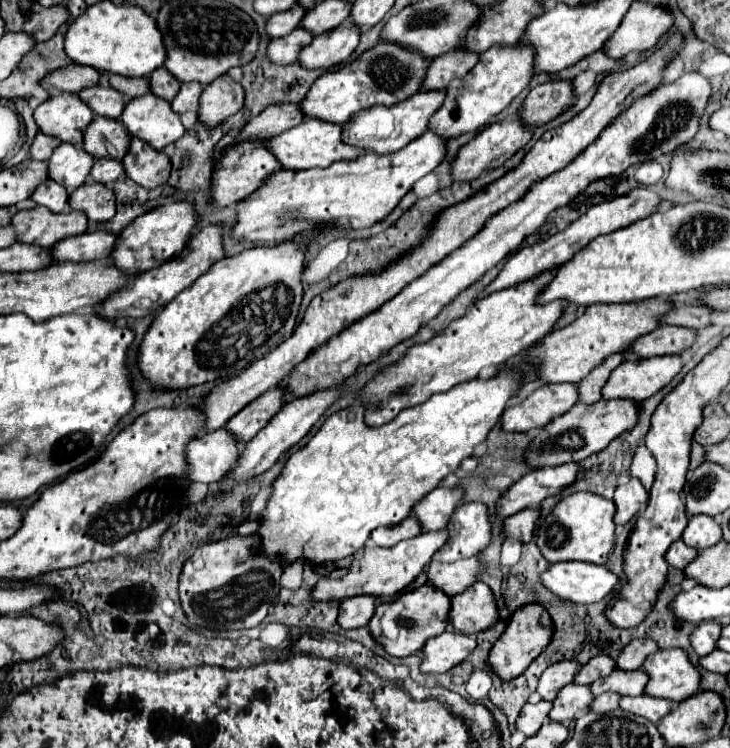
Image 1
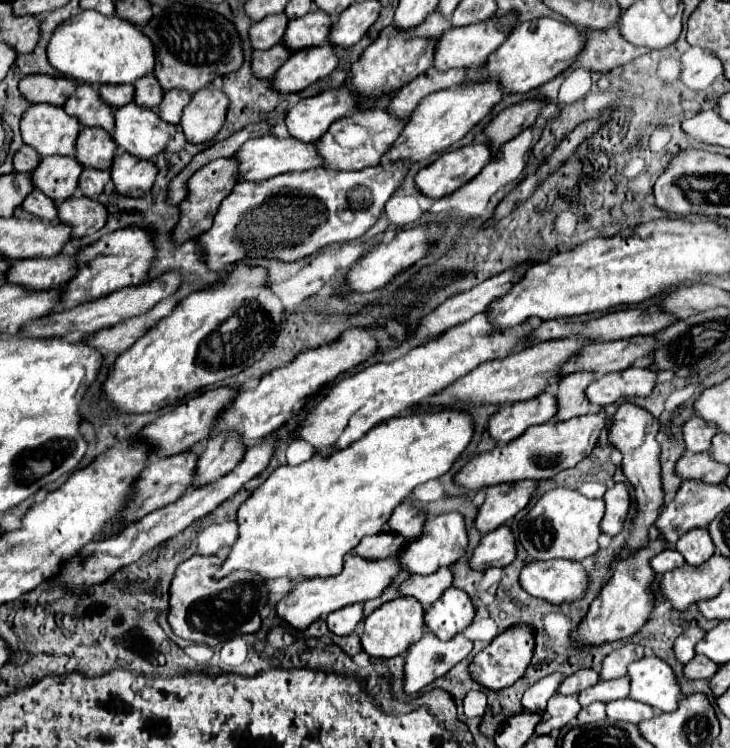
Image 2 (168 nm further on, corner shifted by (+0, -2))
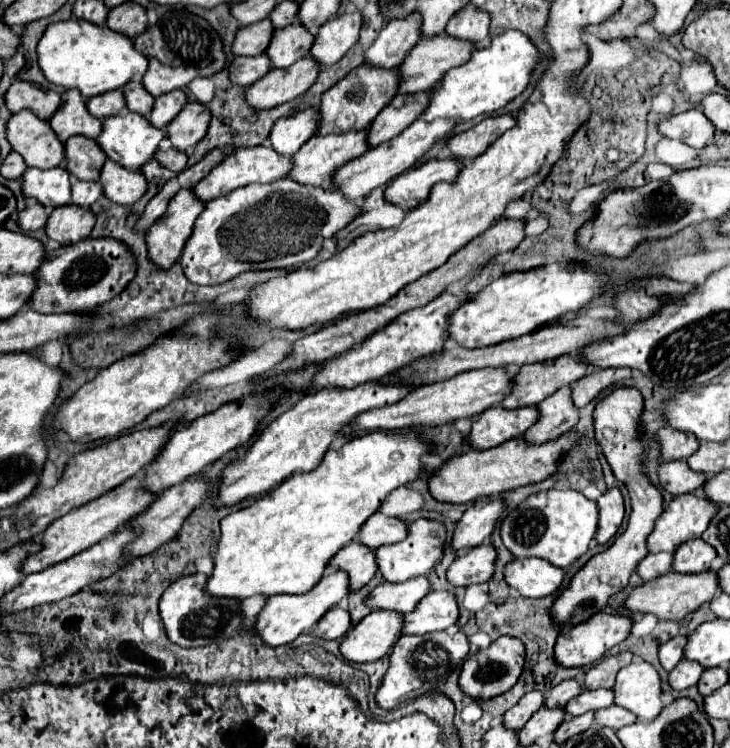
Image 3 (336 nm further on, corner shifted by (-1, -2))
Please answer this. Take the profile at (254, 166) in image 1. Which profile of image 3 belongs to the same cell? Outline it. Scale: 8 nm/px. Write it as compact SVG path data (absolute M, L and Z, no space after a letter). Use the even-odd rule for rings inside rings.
M182 189L172 199L168 211L148 229L146 243L150 259L162 267L172 267L194 231L194 221L204 211L206 203L194 195L192 189Z

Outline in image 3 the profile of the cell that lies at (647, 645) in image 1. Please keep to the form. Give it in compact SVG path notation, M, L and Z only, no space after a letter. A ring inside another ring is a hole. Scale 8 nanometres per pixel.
M622 651L618 655L612 657L604 657L598 665L594 665L592 669L588 669L586 679L584 679L584 687L586 689L612 689L616 675L622 667L626 667L628 663L632 663L632 653L630 651Z

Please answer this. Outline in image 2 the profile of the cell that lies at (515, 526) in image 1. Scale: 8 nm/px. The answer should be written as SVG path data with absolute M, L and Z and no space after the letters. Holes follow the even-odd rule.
M507 525L481 537L469 557L469 567L485 571L489 567L507 567L515 559L515 537Z

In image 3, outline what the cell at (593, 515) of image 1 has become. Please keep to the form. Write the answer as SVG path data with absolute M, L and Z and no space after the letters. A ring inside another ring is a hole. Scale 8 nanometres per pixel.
M548 489L530 495L502 521L502 541L514 557L540 557L558 567L568 567L582 557L596 531L598 505L572 489Z

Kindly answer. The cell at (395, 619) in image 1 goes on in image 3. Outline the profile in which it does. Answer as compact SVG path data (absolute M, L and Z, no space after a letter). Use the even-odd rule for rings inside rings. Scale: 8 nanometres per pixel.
M372 611L342 639L340 651L348 661L368 663L388 655L402 635L404 615L398 611Z

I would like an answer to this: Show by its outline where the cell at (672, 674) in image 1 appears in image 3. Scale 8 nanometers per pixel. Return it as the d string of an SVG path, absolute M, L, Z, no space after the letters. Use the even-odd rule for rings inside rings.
M634 661L620 669L614 691L614 703L636 713L640 721L652 721L664 709L660 701L662 681L656 667L648 661Z

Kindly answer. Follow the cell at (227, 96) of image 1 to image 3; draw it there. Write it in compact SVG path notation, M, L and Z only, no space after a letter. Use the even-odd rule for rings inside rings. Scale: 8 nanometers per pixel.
M188 101L180 115L168 125L166 135L172 141L172 145L180 151L192 149L198 141L202 141L208 133L210 127L210 111L198 103L198 101Z

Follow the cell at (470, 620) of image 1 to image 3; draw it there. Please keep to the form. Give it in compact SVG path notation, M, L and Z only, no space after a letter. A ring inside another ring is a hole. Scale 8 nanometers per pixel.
M432 591L422 599L416 611L404 615L404 633L424 635L432 631L444 631L456 625L460 617L458 601L452 591Z

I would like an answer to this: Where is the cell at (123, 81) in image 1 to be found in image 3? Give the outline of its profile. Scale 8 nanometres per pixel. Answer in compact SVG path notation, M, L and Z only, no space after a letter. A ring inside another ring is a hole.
M108 91L108 95L96 95L88 101L88 111L98 119L106 119L110 115L120 113L126 107L122 91Z

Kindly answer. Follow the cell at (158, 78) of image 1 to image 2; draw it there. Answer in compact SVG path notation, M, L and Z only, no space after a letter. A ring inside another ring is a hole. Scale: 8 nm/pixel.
M147 75L143 79L139 79L139 83L133 85L135 87L135 103L139 107L147 107L147 109L157 109L161 99L163 99L163 91L159 87L159 83L153 79L153 75Z

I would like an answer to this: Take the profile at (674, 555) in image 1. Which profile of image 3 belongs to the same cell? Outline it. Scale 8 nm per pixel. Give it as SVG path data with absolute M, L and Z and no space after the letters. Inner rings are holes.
M650 553L644 557L644 561L638 563L636 573L644 581L652 581L672 571L672 559L674 559L674 553Z

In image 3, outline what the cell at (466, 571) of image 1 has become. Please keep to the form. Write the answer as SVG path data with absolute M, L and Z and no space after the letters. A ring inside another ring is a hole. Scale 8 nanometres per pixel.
M422 575L404 583L382 583L370 593L366 603L372 609L396 609L400 613L410 613L430 591L430 579L428 575Z

